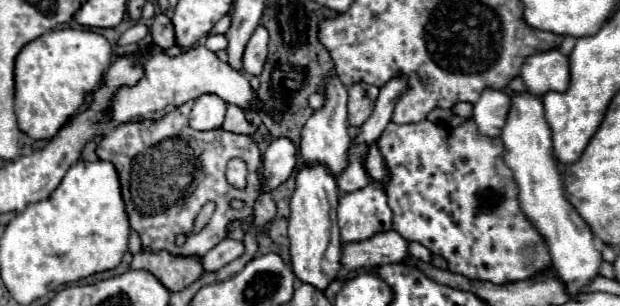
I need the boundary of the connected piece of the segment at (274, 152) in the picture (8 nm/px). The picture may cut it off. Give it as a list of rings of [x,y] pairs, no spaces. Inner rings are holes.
[[[276,138],[270,142],[262,156],[262,192],[272,192],[290,178],[296,166],[296,148],[288,138]]]

